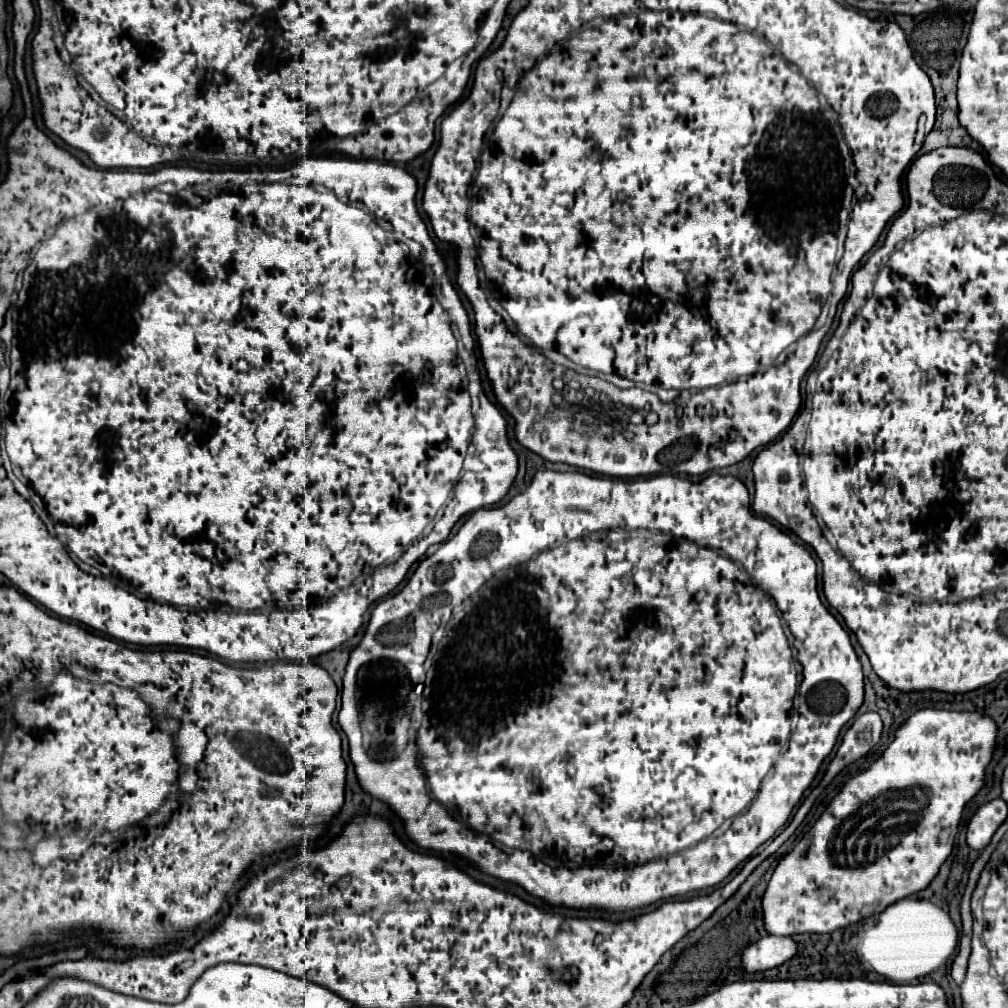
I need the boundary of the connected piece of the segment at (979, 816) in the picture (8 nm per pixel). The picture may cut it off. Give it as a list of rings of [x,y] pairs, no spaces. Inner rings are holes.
[[[1001,798],[983,804],[973,814],[973,818],[967,826],[967,844],[969,844],[969,848],[981,852],[991,842],[991,836],[1005,822],[1005,818],[1007,818],[1007,804]]]

